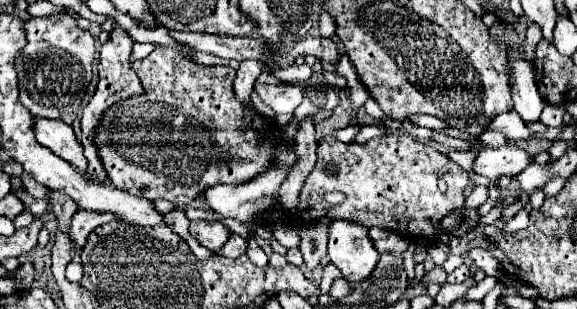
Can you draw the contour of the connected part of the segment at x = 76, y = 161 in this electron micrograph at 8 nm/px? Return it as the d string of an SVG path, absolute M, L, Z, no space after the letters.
M38 118L36 120L36 136L38 136L38 142L42 146L52 150L62 160L70 162L80 174L84 174L88 162L84 158L82 144L74 136L72 126L68 126L66 122Z

